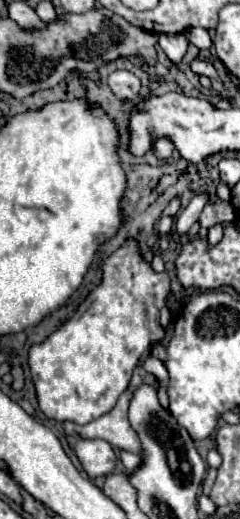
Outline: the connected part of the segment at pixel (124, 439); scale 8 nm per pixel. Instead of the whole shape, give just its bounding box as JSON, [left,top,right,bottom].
[62,391,140,453]

